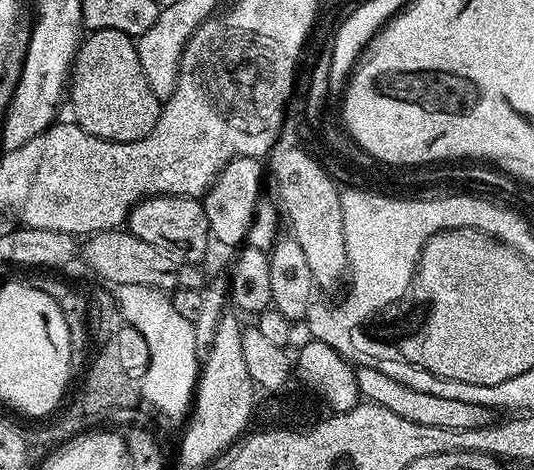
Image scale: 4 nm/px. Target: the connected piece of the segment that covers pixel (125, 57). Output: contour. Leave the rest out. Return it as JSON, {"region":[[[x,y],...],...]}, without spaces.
{"region":[[[96,29],[83,40],[68,82],[68,101],[74,104],[73,120],[78,126],[105,141],[144,139],[162,114],[160,98],[144,79],[135,38],[124,31]]]}

